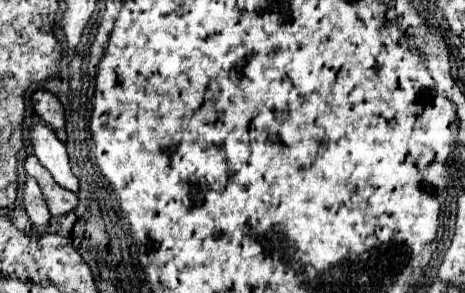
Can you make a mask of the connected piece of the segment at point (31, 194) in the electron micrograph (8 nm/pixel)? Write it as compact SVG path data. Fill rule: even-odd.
M28 179L24 185L24 207L34 225L46 225L52 217L46 201L42 197L42 191L34 179Z

